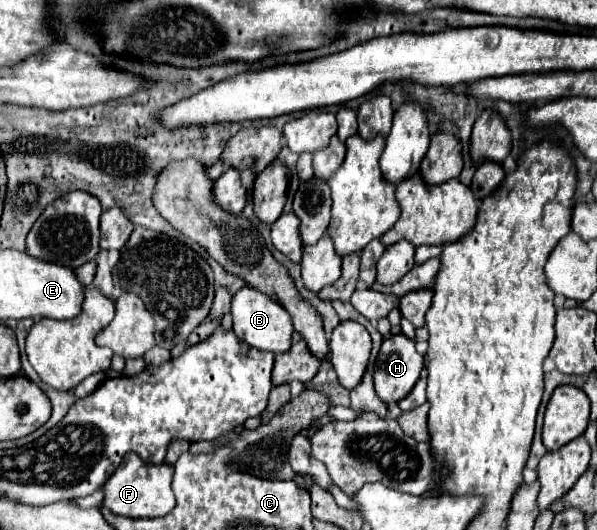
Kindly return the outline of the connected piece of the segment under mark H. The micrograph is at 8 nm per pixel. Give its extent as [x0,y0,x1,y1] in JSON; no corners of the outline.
[373,333,423,403]

